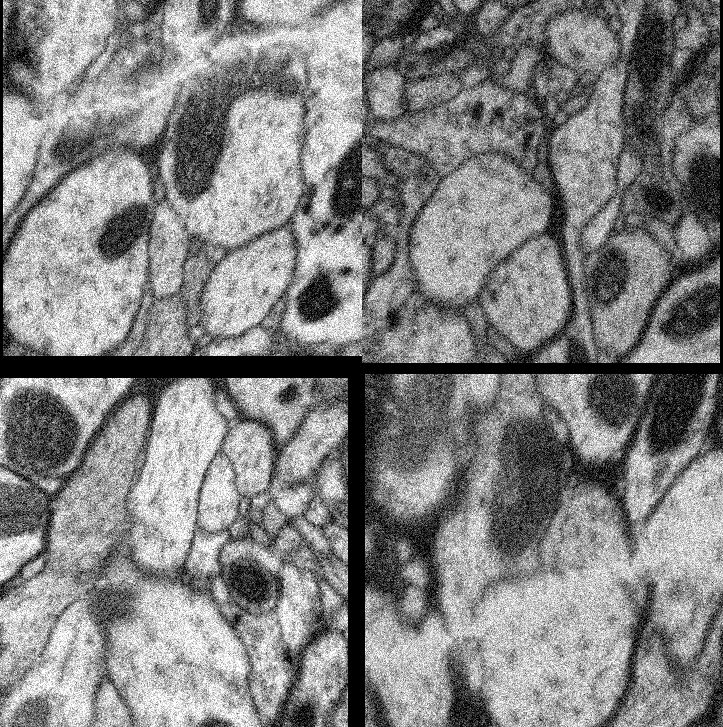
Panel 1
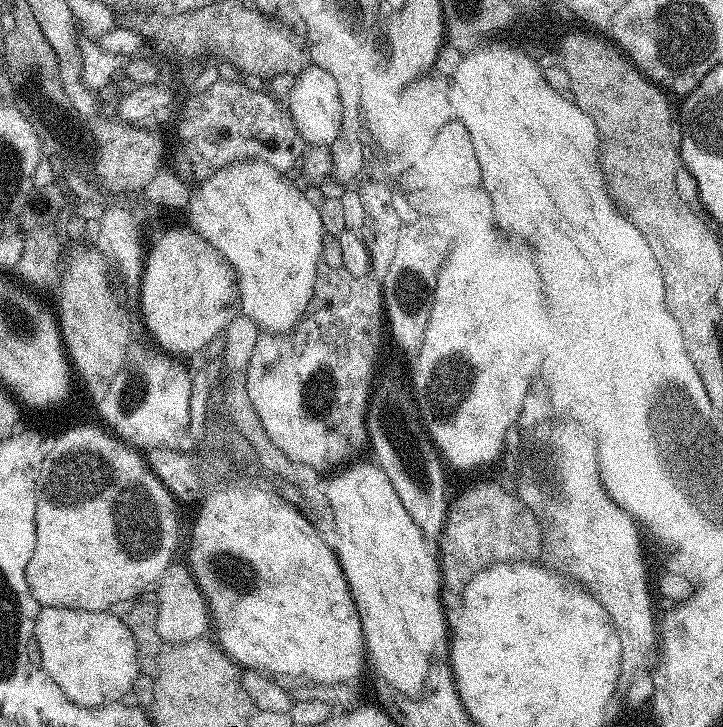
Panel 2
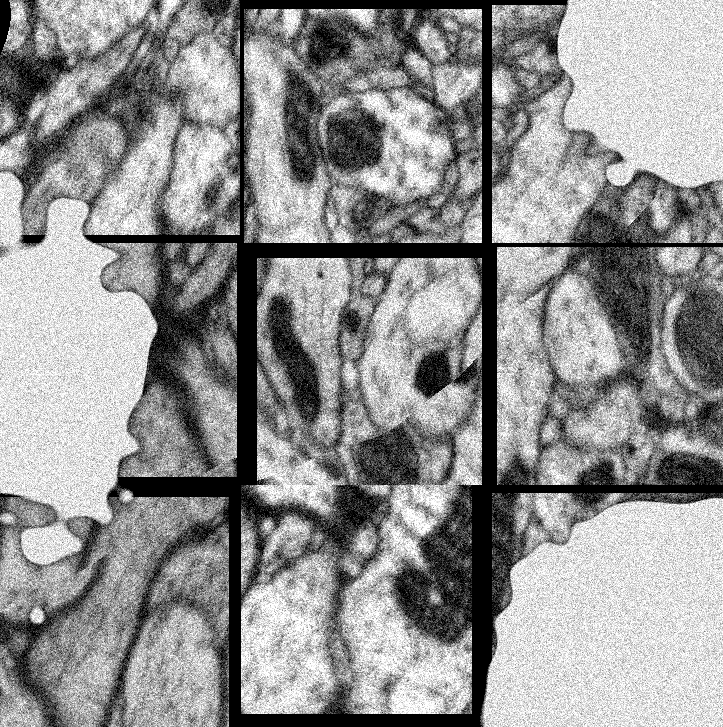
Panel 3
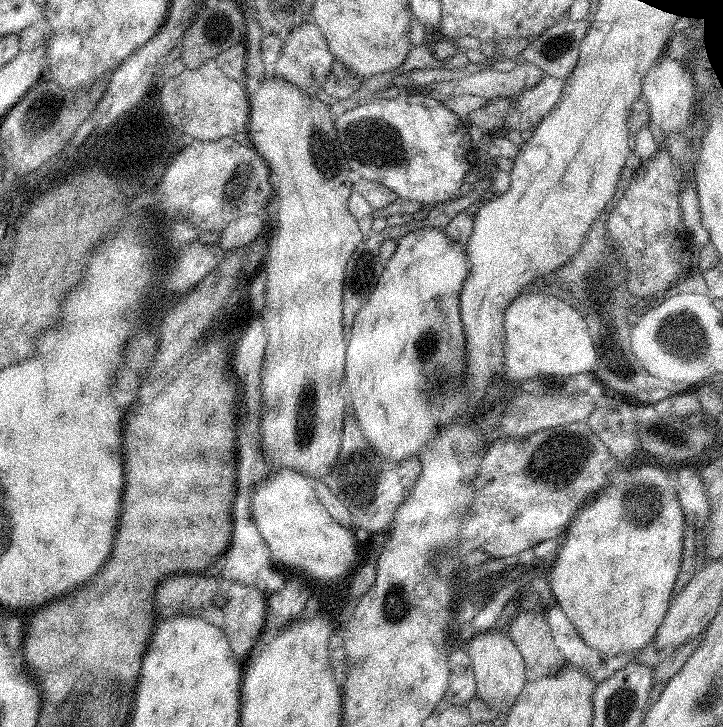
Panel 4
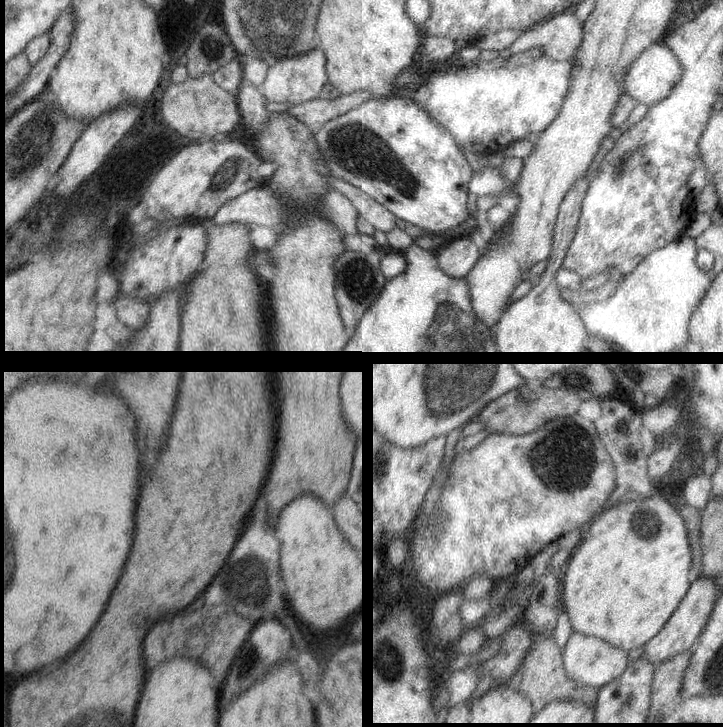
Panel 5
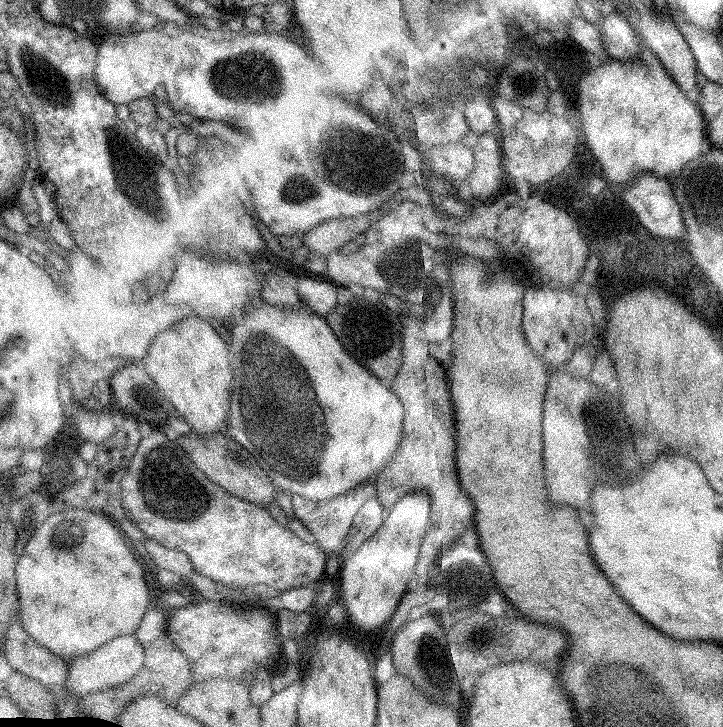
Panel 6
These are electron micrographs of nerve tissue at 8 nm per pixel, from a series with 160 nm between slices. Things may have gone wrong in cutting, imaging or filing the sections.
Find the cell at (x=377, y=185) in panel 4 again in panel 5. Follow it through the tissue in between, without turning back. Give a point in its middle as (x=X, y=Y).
(x=379, y=216)

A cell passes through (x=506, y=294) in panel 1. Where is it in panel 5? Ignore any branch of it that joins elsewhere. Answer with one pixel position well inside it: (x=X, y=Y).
(x=539, y=329)

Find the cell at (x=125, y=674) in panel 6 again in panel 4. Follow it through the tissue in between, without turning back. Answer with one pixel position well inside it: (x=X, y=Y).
(x=565, y=635)

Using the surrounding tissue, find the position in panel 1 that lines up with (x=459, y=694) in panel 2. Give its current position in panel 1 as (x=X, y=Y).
(x=619, y=706)

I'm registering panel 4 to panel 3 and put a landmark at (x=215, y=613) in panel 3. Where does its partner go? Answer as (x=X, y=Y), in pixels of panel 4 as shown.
(x=236, y=620)

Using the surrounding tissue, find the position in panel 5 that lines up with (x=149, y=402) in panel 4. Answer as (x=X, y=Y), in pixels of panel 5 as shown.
(x=168, y=409)

